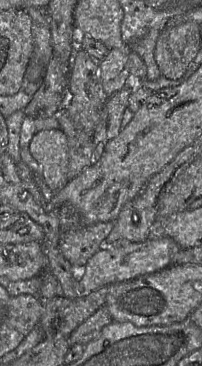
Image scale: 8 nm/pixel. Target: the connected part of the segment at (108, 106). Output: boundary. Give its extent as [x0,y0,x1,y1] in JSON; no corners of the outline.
[93,87,132,161]

